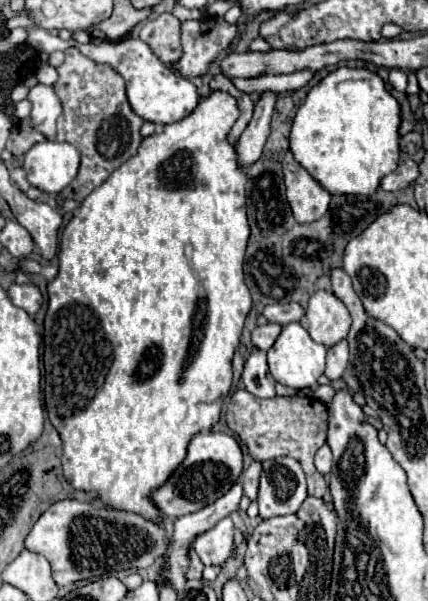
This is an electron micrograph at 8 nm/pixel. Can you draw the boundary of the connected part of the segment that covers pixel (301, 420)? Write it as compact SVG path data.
M237 390L229 404L227 404L227 424L229 428L239 434L239 438L247 444L249 454L255 460L271 460L279 456L291 456L297 458L305 478L307 478L307 490L309 496L321 498L329 488L323 476L315 470L313 456L319 450L319 446L327 440L327 408L323 402L307 396L275 396L275 398L255 398L247 390Z

